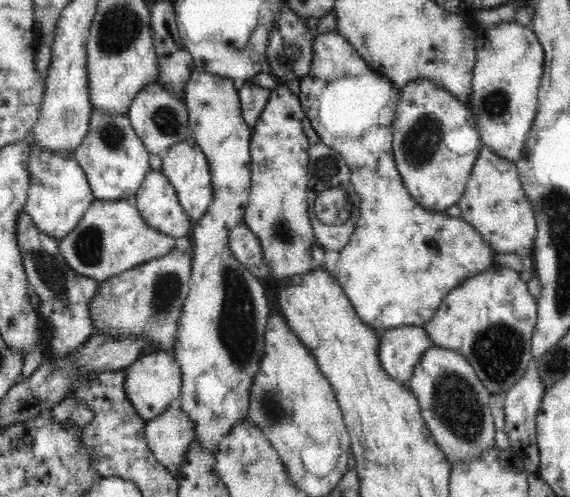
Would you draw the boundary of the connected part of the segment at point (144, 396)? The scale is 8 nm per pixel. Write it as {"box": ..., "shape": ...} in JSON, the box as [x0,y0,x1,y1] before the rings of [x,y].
{"box":[124,351,182,422],"shape":[[[168,351],[144,353],[134,363],[125,368],[124,389],[126,397],[147,422],[164,413],[168,407],[177,405],[182,387],[182,370],[176,358]]]}

